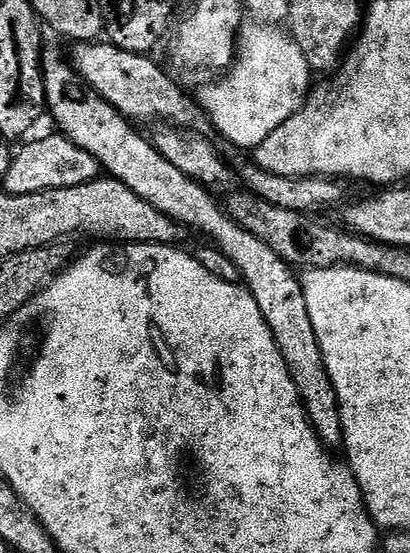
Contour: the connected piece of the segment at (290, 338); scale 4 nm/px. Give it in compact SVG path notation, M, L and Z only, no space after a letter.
M54 45L42 49L42 82L49 116L54 116L61 136L88 151L88 155L92 155L109 176L124 182L128 191L136 191L144 203L152 203L156 211L164 211L164 215L186 226L187 230L199 229L209 244L236 263L242 276L241 284L249 289L252 299L256 299L256 307L260 307L260 315L264 315L264 323L268 323L268 331L272 333L272 339L276 339L287 374L292 383L296 383L310 426L327 449L337 450L337 445L339 448L343 444L340 403L316 339L316 327L312 327L312 315L308 315L308 303L304 299L299 274L287 261L280 259L268 243L260 243L252 231L244 231L240 223L233 221L214 199L215 194L211 190L161 157L153 140L146 138L145 141L120 110L89 88L78 76L67 54L65 57Z

